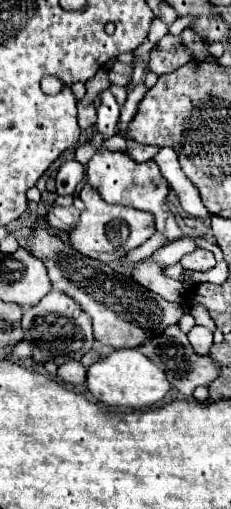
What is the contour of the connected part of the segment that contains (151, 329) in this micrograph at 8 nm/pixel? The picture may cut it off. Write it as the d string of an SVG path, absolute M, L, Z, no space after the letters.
M50 228L34 230L28 250L46 264L52 286L60 292L66 292L82 306L84 312L92 316L94 338L104 348L112 348L112 350L138 348L144 340L156 336L156 332L162 332L164 328L178 324L180 316L184 314L180 304L166 302L158 294L134 282L122 270L116 270L104 262L92 260L76 252L74 248L64 244L56 234L52 234Z

